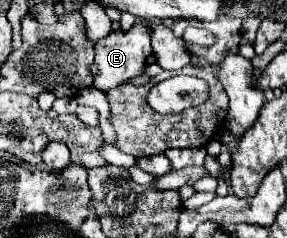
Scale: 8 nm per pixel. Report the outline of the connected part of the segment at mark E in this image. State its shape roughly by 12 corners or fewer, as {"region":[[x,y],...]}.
{"region":[[137,20],[95,44],[93,86],[107,92],[145,68],[151,26]]}

